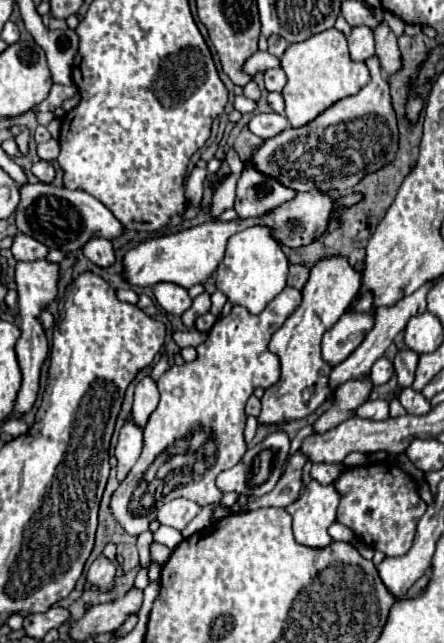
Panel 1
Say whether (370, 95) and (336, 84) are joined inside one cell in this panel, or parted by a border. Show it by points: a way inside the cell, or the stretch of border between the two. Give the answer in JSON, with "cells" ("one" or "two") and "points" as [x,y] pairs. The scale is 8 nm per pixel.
{"cells":"two","points":[[289,126],[300,128],[308,125],[319,114],[324,113],[326,109],[334,105],[334,103],[359,93],[371,81],[370,72],[365,62]]}

